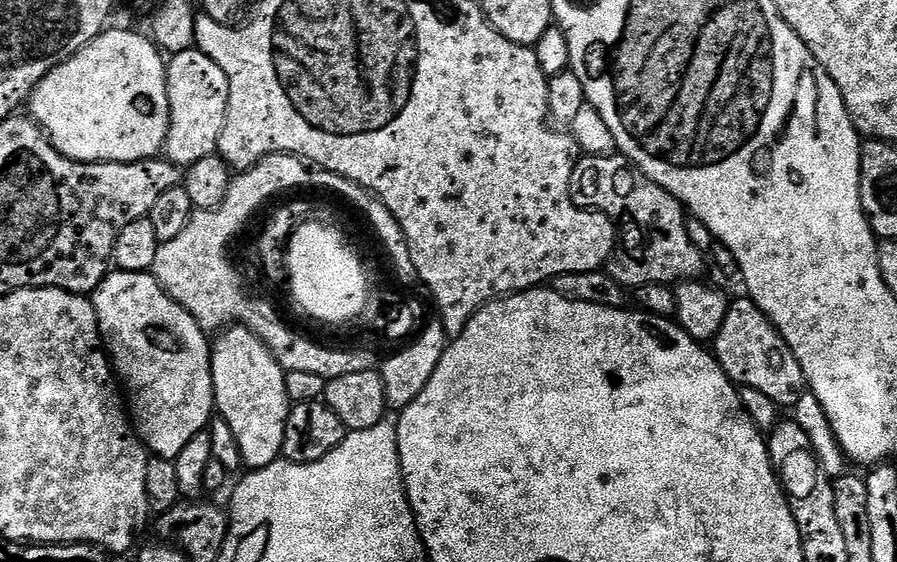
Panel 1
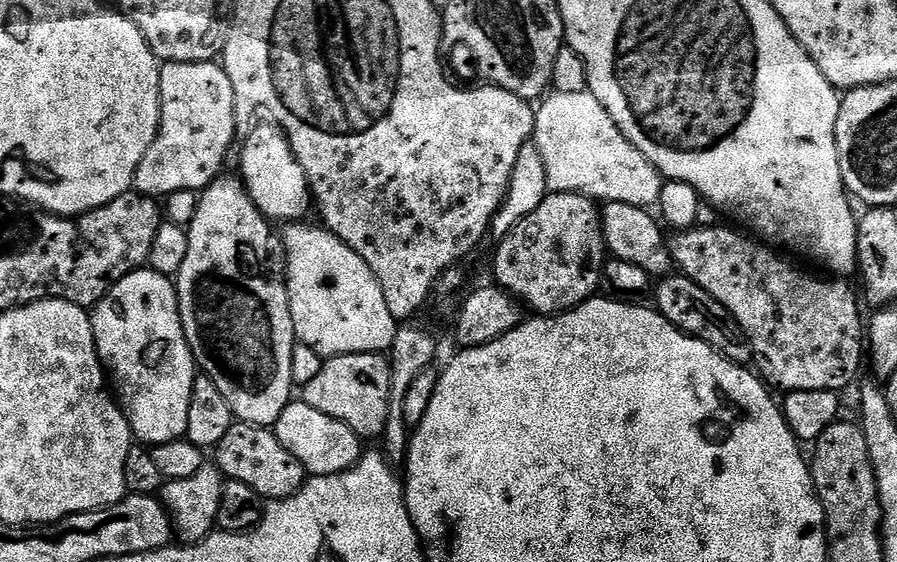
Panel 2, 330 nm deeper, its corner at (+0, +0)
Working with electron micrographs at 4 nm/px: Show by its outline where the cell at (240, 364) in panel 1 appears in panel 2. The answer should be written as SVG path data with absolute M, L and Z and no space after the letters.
M218 178L213 184L199 193L196 201L196 211L192 213L192 220L186 225L188 244L184 247L182 258L182 270L174 277L176 293L178 294L178 306L180 307L180 321L186 334L186 342L190 346L192 356L196 359L196 367L205 376L209 376L222 390L222 398L230 402L230 410L237 421L246 424L257 424L259 428L267 428L275 425L276 419L286 410L286 406L293 399L294 385L290 378L290 354L296 345L296 331L290 314L290 302L288 301L288 286L285 280L286 272L272 261L272 251L277 251L278 240L272 237L273 225L257 210L254 202L249 198L247 191L239 179L224 180Z

